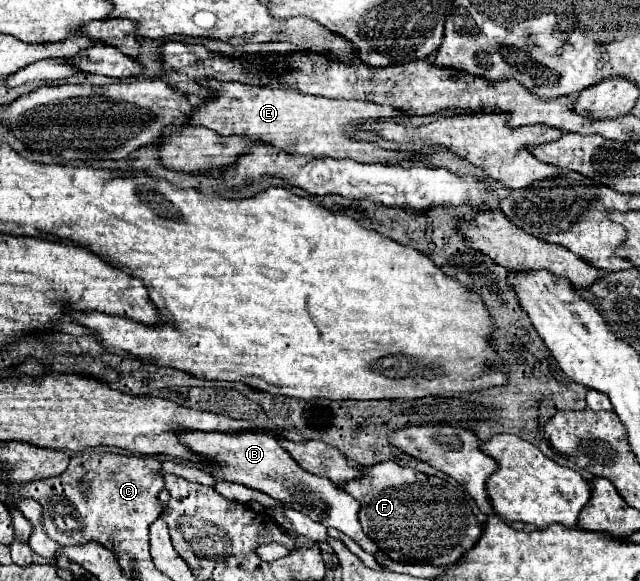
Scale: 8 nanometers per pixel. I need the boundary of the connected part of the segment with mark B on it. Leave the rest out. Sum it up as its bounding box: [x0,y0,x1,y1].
[175,429,377,553]

